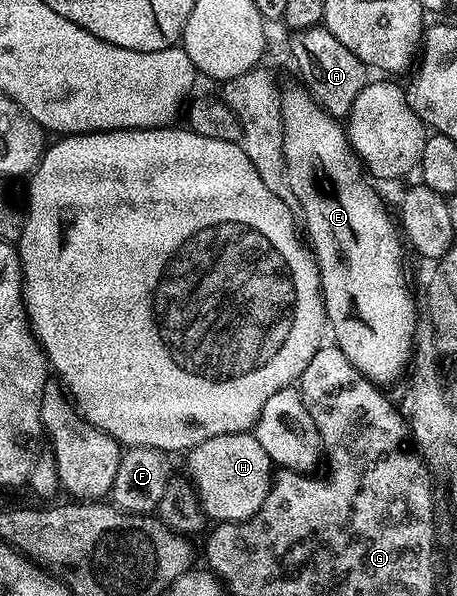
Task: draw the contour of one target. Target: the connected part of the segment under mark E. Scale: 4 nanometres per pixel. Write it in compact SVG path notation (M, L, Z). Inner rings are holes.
M306 90L284 91L282 97L287 177L293 194L297 194L297 200L301 202L302 223L307 223L305 236L321 273L323 310L327 313L330 331L335 331L334 343L361 375L380 386L387 386L408 365L417 323L415 304L407 293L407 280L399 265L400 233L393 220L391 225L382 198L367 185L365 169L352 149L344 125L327 113Z

